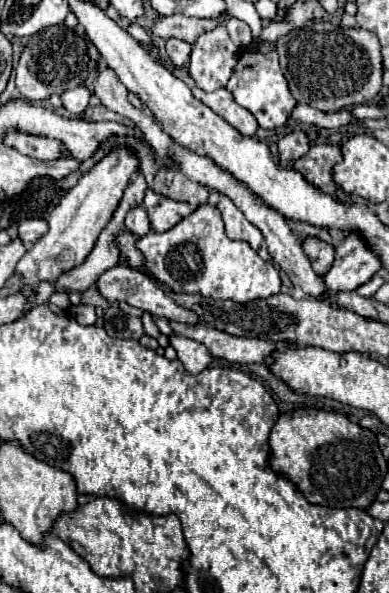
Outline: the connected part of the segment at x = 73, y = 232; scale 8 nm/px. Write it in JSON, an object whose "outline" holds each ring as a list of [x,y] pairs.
{"outline":[[[118,147],[98,165],[94,165],[92,171],[84,173],[74,189],[62,195],[60,203],[56,205],[56,209],[48,219],[50,227],[48,233],[38,243],[34,243],[30,251],[26,251],[26,255],[20,259],[16,267],[16,273],[22,275],[24,295],[30,297],[32,289],[40,281],[56,281],[64,271],[74,269],[88,257],[88,253],[96,245],[100,231],[106,227],[112,213],[116,211],[118,201],[136,169],[138,169],[136,157],[130,155],[126,147]]]}

